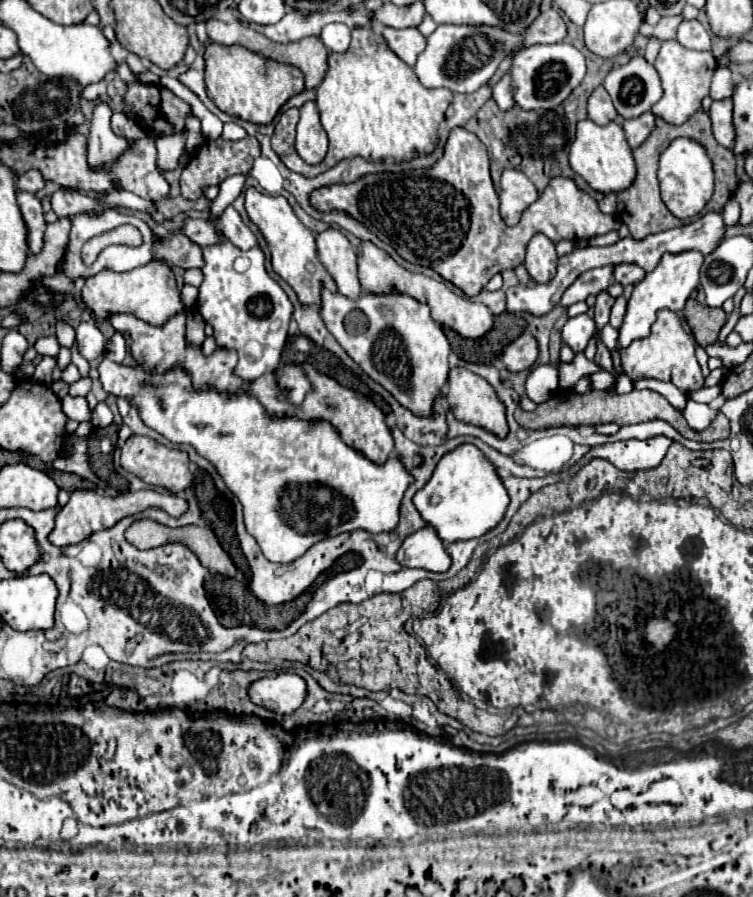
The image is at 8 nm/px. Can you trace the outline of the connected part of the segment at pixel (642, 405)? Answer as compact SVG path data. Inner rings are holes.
M591 389L589 393L575 393L575 391L567 391L567 395L559 393L555 397L551 397L545 403L539 403L537 409L533 413L527 413L523 409L517 407L515 411L515 421L523 427L523 429L547 429L547 427L579 427L579 425L601 425L601 423L617 423L617 425L635 425L635 423L643 423L643 421L653 421L653 419L663 419L669 425L673 425L683 437L693 439L693 441L717 441L717 439L727 439L729 437L729 421L723 413L717 413L715 419L711 421L711 425L703 431L693 431L683 413L679 409L675 409L663 395L643 389L643 391L631 391L625 395L617 395L611 391L595 391Z

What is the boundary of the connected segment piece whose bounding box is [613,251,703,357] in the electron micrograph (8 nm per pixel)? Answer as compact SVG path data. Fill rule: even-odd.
M683 251L677 255L665 253L663 255L661 263L651 273L647 273L645 279L641 283L637 283L633 289L633 295L631 295L629 305L627 305L627 313L623 317L623 325L619 327L619 339L617 339L617 347L613 351L613 357L617 357L619 351L623 347L627 347L631 341L643 339L651 333L651 325L653 325L659 309L681 311L685 307L685 301L699 285L701 263L703 263L703 253L699 253L699 251Z

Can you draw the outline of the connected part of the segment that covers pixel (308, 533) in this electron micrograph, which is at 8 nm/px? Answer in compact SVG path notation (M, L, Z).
M103 359L97 367L103 391L117 397L131 397L139 405L141 419L151 429L165 435L171 443L189 443L201 457L209 459L225 485L241 501L245 527L259 543L263 555L275 563L291 563L311 545L325 537L365 529L371 533L393 531L399 523L399 505L413 477L405 471L401 459L391 455L383 465L375 465L355 449L347 447L337 429L327 421L303 421L299 417L269 417L263 405L251 395L227 395L217 391L191 391L191 379L181 367L167 375L145 373L141 367L117 365Z

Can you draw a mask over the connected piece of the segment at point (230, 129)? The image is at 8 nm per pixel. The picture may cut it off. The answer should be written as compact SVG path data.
M225 123L225 127L223 127L223 139L231 139L231 141L237 141L237 139L243 139L247 133L245 133L245 129L241 127L241 125L237 125L237 123Z

